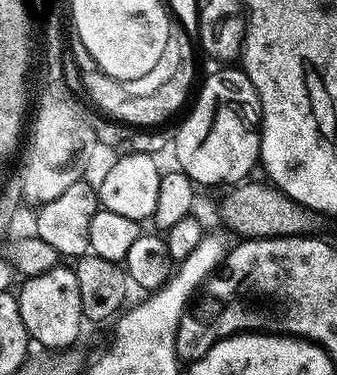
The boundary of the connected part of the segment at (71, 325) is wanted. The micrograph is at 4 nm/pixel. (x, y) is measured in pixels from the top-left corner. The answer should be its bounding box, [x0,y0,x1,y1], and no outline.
[16,266,85,348]

